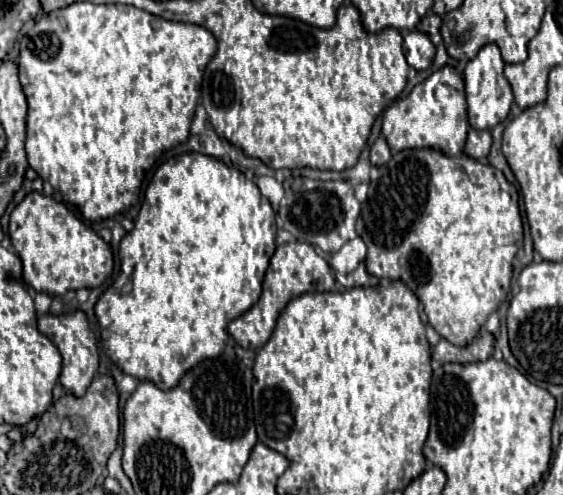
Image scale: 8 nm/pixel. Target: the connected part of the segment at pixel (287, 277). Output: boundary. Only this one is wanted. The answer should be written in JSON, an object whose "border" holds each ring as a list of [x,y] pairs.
{"border":[[[301,241],[283,243],[277,247],[275,255],[269,261],[261,299],[247,313],[243,313],[241,317],[229,323],[229,333],[245,349],[263,347],[273,333],[279,311],[289,303],[289,299],[309,291],[333,291],[333,289],[335,289],[335,273],[329,267],[325,257],[317,255],[317,251],[307,243],[301,243]]]}

